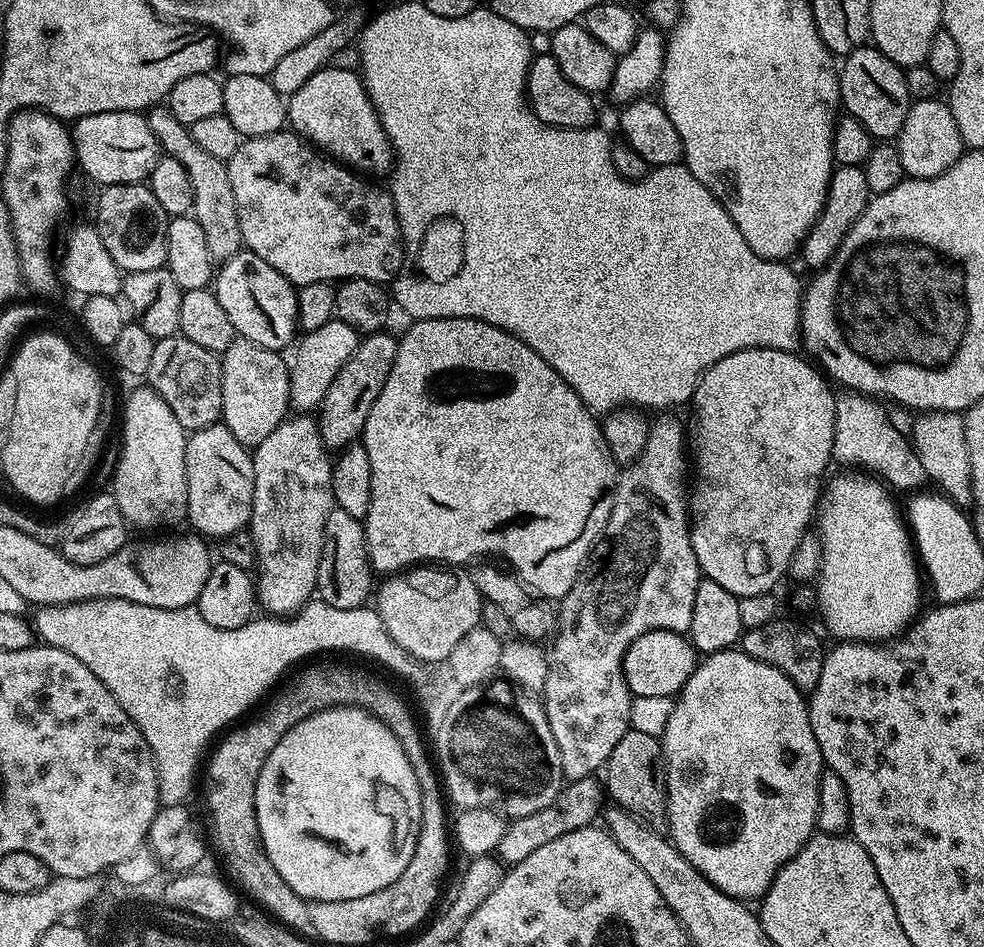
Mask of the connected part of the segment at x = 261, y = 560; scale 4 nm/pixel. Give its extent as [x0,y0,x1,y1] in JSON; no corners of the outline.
[250,414,334,618]

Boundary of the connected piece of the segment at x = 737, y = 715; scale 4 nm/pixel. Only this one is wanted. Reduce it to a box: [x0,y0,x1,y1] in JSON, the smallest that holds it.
[662,647,825,902]

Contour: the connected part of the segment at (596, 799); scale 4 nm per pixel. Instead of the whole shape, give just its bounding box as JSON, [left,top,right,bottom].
[495,775,605,866]

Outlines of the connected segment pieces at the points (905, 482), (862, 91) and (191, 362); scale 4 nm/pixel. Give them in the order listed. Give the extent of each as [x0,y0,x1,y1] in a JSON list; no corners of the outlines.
[[832,394,926,489],[838,46,910,141],[146,335,223,434]]

